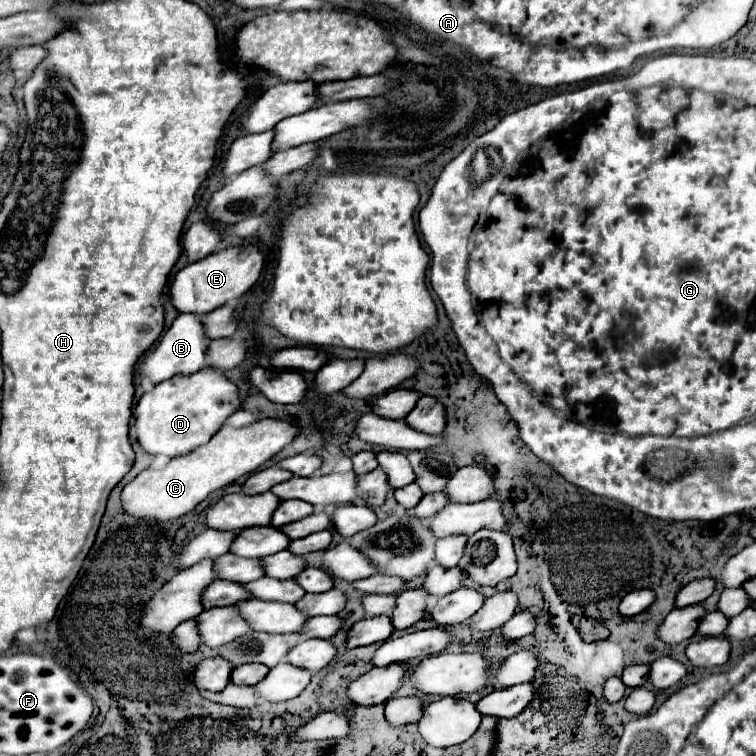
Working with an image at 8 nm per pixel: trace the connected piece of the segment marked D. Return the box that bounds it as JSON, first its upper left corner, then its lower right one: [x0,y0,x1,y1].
[136,368,240,458]

